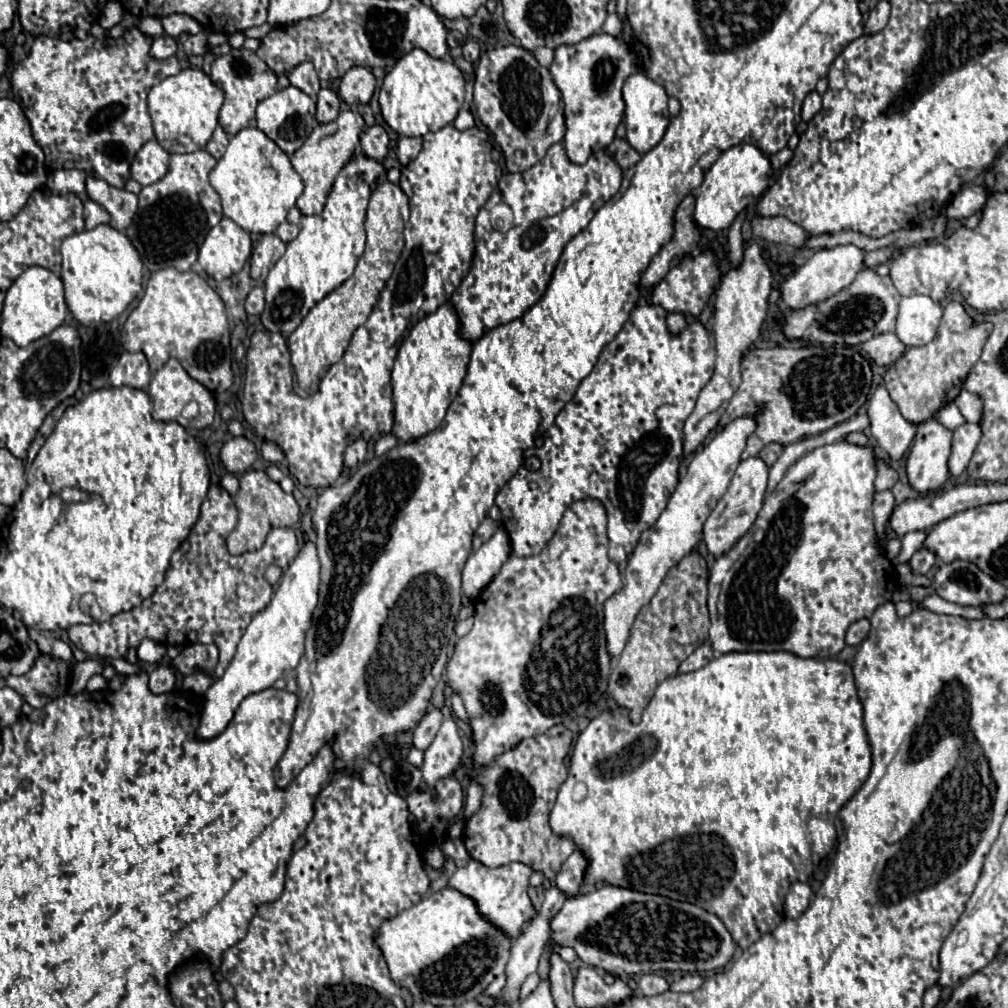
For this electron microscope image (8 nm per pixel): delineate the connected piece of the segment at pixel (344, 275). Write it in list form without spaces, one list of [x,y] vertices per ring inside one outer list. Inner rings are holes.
[[[357,154],[337,176],[333,190],[321,214],[301,216],[301,232],[287,244],[285,254],[269,270],[265,280],[265,310],[261,324],[269,332],[291,334],[307,312],[331,290],[341,286],[355,270],[365,250],[365,210],[371,196],[371,184],[383,176],[383,166]]]

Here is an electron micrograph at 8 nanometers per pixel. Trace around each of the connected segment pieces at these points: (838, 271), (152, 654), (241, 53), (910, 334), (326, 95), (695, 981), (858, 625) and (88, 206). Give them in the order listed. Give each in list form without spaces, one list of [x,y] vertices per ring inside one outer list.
[[[843,244],[843,246],[817,250],[797,272],[791,274],[791,278],[787,278],[781,284],[779,308],[781,310],[785,310],[785,308],[805,308],[809,304],[817,304],[817,302],[833,296],[835,292],[841,292],[843,288],[847,288],[853,282],[857,272],[865,268],[863,260],[865,260],[865,252],[861,248],[857,248],[855,244]]]
[[[145,638],[145,640],[139,644],[139,648],[137,648],[137,656],[139,656],[139,660],[143,660],[143,662],[159,664],[159,662],[165,660],[167,650],[165,650],[163,644],[159,644],[159,642],[151,640],[151,638]]]
[[[245,48],[231,50],[227,54],[217,56],[211,64],[209,78],[225,94],[225,102],[223,102],[221,112],[219,112],[219,124],[229,136],[233,136],[235,132],[239,132],[243,128],[255,126],[257,104],[261,100],[265,100],[267,96],[271,96],[275,92],[275,86],[277,86],[277,76],[267,68],[267,64],[255,52],[245,50]]]
[[[907,296],[899,302],[897,316],[897,336],[909,346],[925,346],[937,334],[943,316],[941,304],[933,302],[929,296]]]
[[[321,88],[319,94],[317,94],[317,114],[315,114],[315,120],[317,122],[331,122],[339,114],[339,108],[341,108],[339,96],[333,90],[329,90],[329,88]]]
[[[685,974],[679,982],[671,982],[669,990],[673,990],[673,992],[693,992],[695,988],[699,988],[699,984],[703,984],[703,978],[699,974]]]
[[[857,620],[857,622],[853,622],[851,626],[849,626],[849,630],[847,630],[847,634],[845,634],[845,642],[849,644],[849,646],[857,646],[857,644],[861,644],[865,638],[867,638],[867,632],[869,632],[869,620]]]
[[[93,200],[85,202],[85,228],[87,230],[91,230],[91,228],[95,228],[99,224],[109,224],[109,218],[111,216],[103,206],[95,204]]]

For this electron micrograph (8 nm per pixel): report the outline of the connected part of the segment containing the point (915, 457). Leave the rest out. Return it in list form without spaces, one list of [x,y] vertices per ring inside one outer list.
[[[937,420],[917,426],[915,440],[907,454],[907,478],[915,492],[927,494],[943,488],[949,478],[947,456],[951,452],[951,430]]]

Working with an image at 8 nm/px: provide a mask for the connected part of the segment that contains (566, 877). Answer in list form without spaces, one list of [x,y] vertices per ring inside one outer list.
[[[579,848],[561,866],[561,870],[557,872],[557,880],[555,882],[557,882],[557,888],[565,894],[565,898],[579,896],[579,890],[581,890],[587,866],[589,866],[589,860]]]

